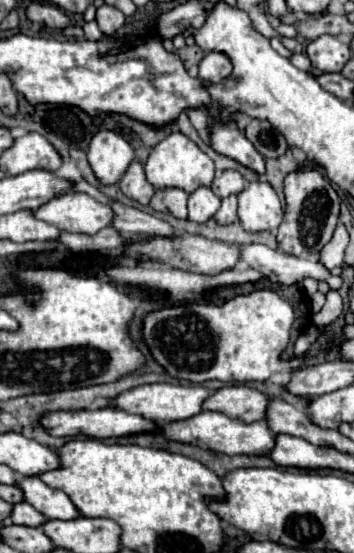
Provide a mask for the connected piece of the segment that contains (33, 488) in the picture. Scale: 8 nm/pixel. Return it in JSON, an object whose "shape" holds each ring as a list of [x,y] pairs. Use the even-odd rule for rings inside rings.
{"shape":[[[24,478],[18,482],[18,486],[24,490],[26,502],[32,504],[36,510],[44,512],[52,520],[74,520],[80,516],[78,508],[72,504],[72,500],[56,488],[50,488],[40,478]]]}

